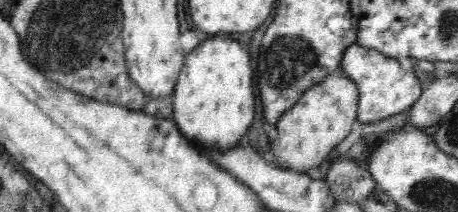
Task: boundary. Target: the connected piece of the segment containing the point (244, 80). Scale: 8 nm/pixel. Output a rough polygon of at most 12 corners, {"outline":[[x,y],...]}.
{"outline":[[209,37],[185,57],[172,120],[209,159],[255,115],[249,51]]}

